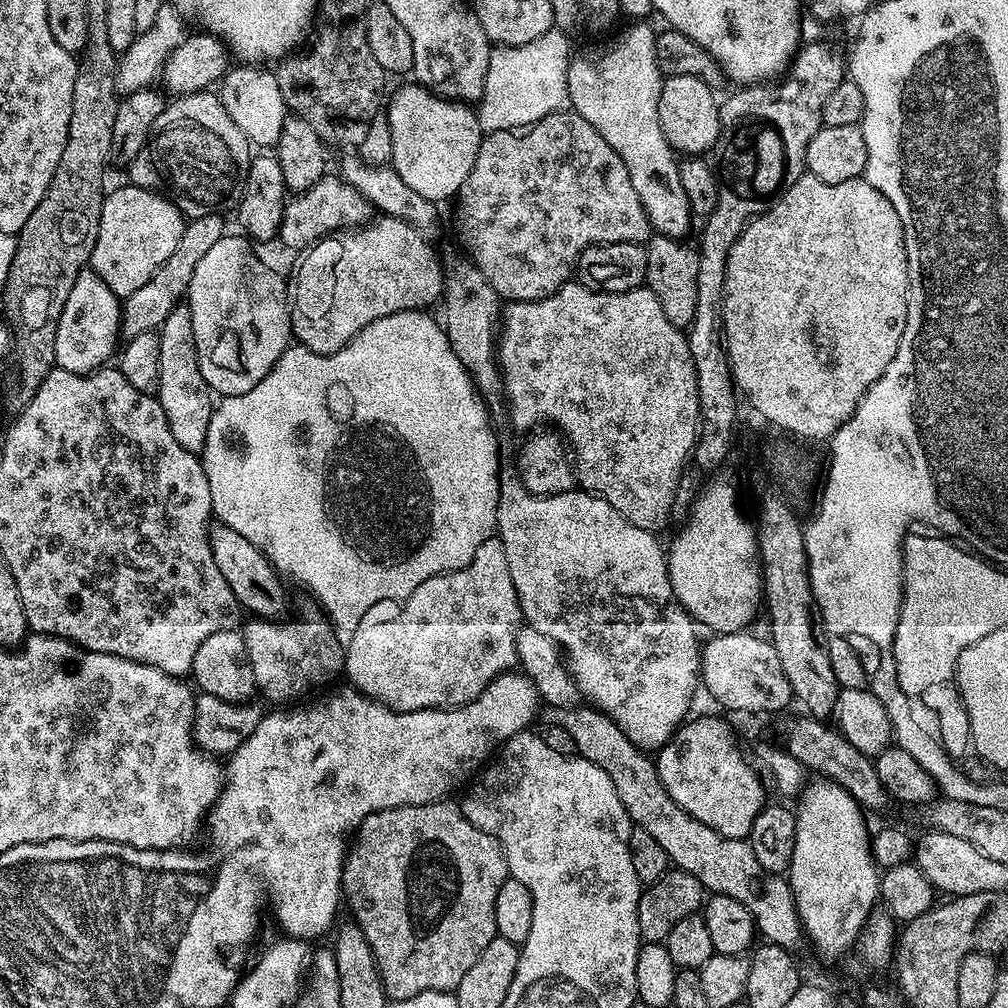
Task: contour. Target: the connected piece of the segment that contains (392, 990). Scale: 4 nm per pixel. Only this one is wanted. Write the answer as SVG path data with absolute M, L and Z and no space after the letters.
M449 802L434 804L404 804L400 808L387 808L381 812L372 812L361 822L354 833L354 839L344 857L344 871L342 873L342 896L346 901L346 908L352 911L351 919L362 930L366 942L370 942L370 950L376 959L376 969L380 971L380 981L384 987L384 995L389 1001L414 998L423 992L451 992L455 993L462 982L466 970L478 962L482 950L490 946L490 942L497 936L494 906L498 898L498 890L504 881L509 879L508 863L504 857L504 849L500 841L490 834L478 830L464 817L463 811Z

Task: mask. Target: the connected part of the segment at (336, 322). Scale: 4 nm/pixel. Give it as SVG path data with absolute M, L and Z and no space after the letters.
M377 215L367 226L361 227L353 236L344 236L341 240L337 238L325 238L317 240L311 248L303 253L304 256L300 260L300 265L296 268L296 281L290 284L290 307L292 310L292 335L295 343L302 348L308 348L312 352L317 352L323 356L334 354L338 350L342 350L345 346L357 336L366 326L370 326L370 322L374 322L378 318L386 318L390 314L398 314L399 312L415 312L417 310L431 309L431 304L441 299L444 295L444 286L446 281L446 268L442 263L442 256L436 253L436 248L427 240L425 233L421 229L407 224L404 220L399 220L393 216Z

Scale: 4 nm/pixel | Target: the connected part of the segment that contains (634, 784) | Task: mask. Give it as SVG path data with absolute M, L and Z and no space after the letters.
M573 706L571 708L545 707L545 716L549 725L556 725L566 730L573 738L575 751L584 759L594 762L602 770L606 770L610 782L614 782L614 790L618 790L618 798L622 798L622 806L626 806L626 814L632 819L635 827L647 830L662 850L666 850L669 861L679 871L698 878L698 882L709 893L726 898L734 898L734 902L742 902L756 923L756 931L767 943L777 944L789 950L805 947L804 928L800 925L800 915L794 902L792 888L783 875L773 874L758 866L758 858L754 858L754 850L747 840L735 840L718 834L710 826L698 822L670 794L666 794L666 786L662 786L662 778L658 778L655 759L645 749L640 748L603 712L591 707Z

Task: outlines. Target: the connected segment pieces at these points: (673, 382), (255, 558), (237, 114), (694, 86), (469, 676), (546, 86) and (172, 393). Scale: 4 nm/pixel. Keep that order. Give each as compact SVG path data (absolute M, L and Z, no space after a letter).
M569 282L563 284L554 294L541 300L517 300L509 303L502 312L502 323L498 333L498 363L500 375L504 378L503 395L506 397L506 412L516 428L536 430L541 426L551 426L566 437L574 453L574 467L579 487L583 491L601 496L622 518L634 526L656 534L659 528L668 524L672 516L672 507L676 504L676 491L680 488L680 475L684 472L684 463L689 463L696 447L696 438L700 435L700 403L698 402L698 378L694 370L694 358L690 358L690 346L687 335L675 328L662 314L658 298L646 286L632 288L628 292L595 292L585 284Z
M219 522L209 527L209 540L214 562L230 590L234 590L234 598L240 603L241 609L245 613L253 612L251 615L261 621L275 621L283 617L280 615L288 608L288 596L284 593L285 581L264 556L264 552L247 542L242 534Z
M232 66L224 73L218 85L218 95L226 114L234 118L234 126L246 134L248 143L260 150L271 149L282 134L282 122L286 109L282 102L282 90L278 90L275 71L264 66Z
M693 76L665 79L658 98L658 122L669 146L677 153L688 158L700 158L715 149L716 141L720 139L720 104L716 95L709 84Z
M494 534L478 546L476 557L465 568L426 578L403 603L383 600L370 606L362 614L362 622L351 629L352 637L346 640L342 672L348 675L347 683L357 692L379 700L396 712L463 706L478 699L492 680L517 663L516 629L521 624L520 603L514 582L510 582L506 550L502 550L499 535Z
M553 30L522 46L493 47L486 86L478 101L481 133L524 130L542 118L569 107L568 40L565 33Z
M182 302L170 310L170 314L166 314L166 322L162 322L158 329L158 386L154 395L166 414L166 422L170 422L174 438L178 438L178 446L197 454L203 453L214 407L214 393L206 378L202 378L202 370L198 366L194 322L187 303Z

